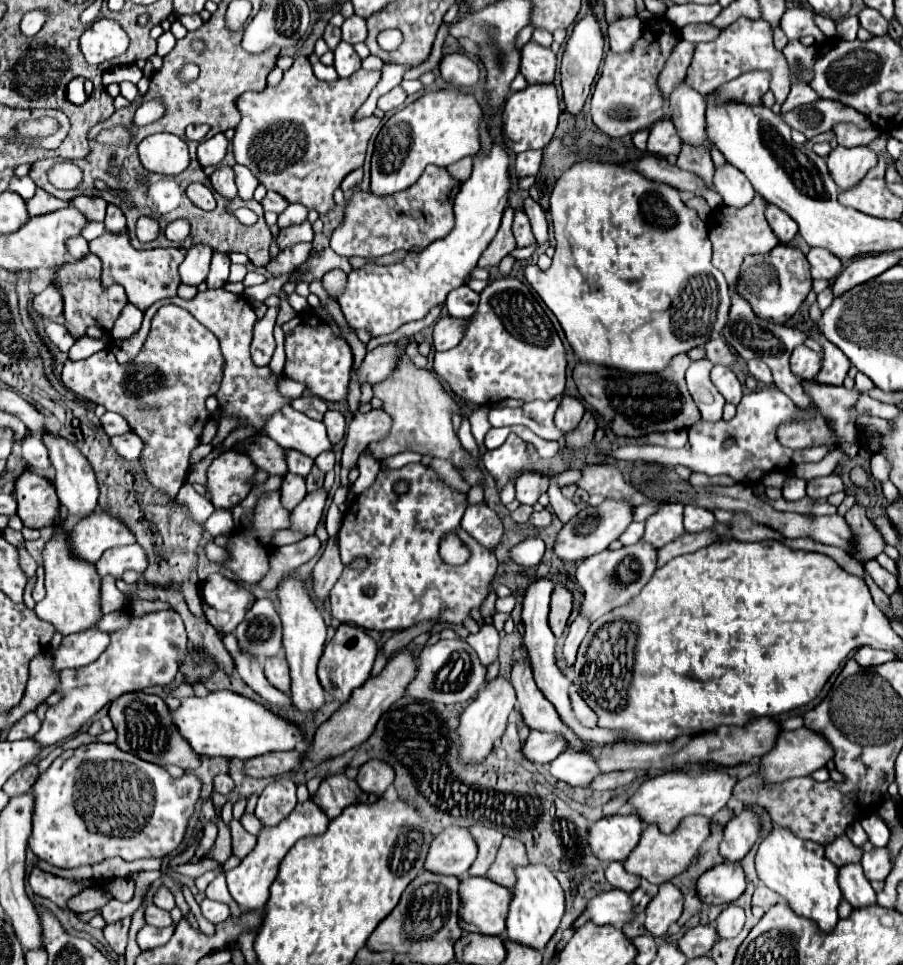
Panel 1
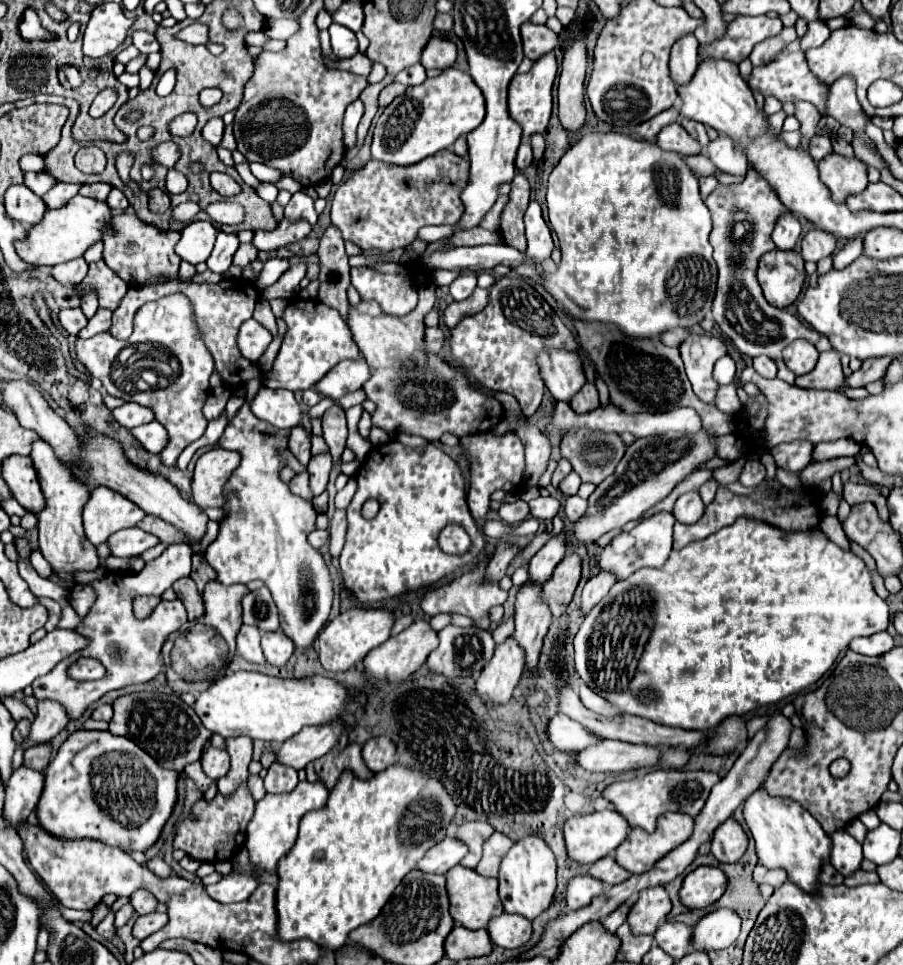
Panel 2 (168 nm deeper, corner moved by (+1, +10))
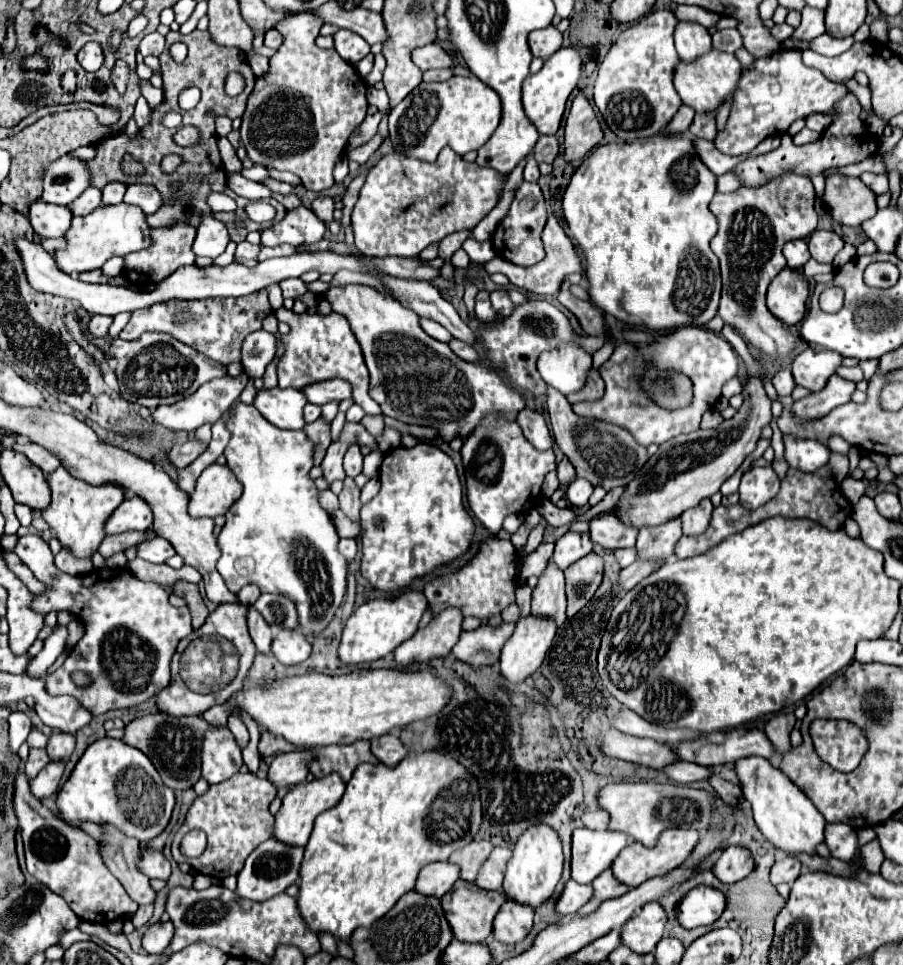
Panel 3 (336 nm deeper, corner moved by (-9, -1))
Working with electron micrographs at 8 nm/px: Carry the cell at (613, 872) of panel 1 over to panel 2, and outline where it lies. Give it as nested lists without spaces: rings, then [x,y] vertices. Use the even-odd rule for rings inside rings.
[[[614,854],[612,856],[606,856],[606,860],[598,860],[594,862],[590,868],[588,868],[588,874],[602,880],[604,884],[608,886],[616,886],[624,880],[628,880],[632,874],[628,870],[624,870],[620,864],[616,864],[614,860]]]

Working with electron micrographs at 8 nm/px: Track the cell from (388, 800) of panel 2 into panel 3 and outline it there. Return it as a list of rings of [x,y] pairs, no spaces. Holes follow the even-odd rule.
[[[436,749],[434,751],[424,751],[424,753],[418,753],[414,757],[402,759],[396,767],[386,767],[384,763],[378,763],[378,765],[364,763],[364,765],[360,765],[354,771],[352,779],[348,781],[346,793],[340,799],[340,803],[316,817],[314,831],[312,831],[310,841],[306,845],[306,853],[304,853],[304,861],[302,861],[302,869],[300,869],[300,893],[298,893],[298,907],[300,907],[300,913],[302,913],[304,921],[306,921],[306,925],[314,933],[330,931],[334,937],[340,937],[344,941],[350,939],[350,935],[352,935],[352,931],[356,927],[370,927],[376,919],[386,915],[404,893],[412,891],[414,883],[416,883],[416,877],[418,877],[418,873],[420,873],[420,869],[424,865],[434,863],[434,861],[446,861],[452,851],[462,849],[464,845],[468,845],[474,839],[474,835],[478,833],[480,823],[482,823],[482,805],[480,805],[478,781],[462,763],[458,763],[456,759],[452,759],[446,753],[438,753]]]

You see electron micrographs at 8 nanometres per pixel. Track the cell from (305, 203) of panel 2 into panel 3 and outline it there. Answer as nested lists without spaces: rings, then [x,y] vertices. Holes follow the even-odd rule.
[[[318,197],[312,203],[312,211],[316,213],[318,219],[322,219],[324,223],[332,221],[332,213],[334,213],[334,197]]]

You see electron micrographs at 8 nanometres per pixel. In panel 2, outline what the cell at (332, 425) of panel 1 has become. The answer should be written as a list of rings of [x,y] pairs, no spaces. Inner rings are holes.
[[[330,406],[322,416],[322,428],[324,428],[324,440],[330,446],[332,460],[340,460],[342,450],[346,448],[346,416],[340,406]]]

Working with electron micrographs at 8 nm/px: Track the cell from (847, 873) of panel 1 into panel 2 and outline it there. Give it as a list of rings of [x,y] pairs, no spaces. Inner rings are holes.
[[[846,830],[836,832],[830,838],[832,838],[830,864],[842,876],[852,876],[856,870],[860,870],[862,864],[862,844],[856,838],[852,838]]]

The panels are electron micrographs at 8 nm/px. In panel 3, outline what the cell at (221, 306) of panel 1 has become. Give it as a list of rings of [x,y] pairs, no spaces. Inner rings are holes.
[[[256,291],[244,297],[214,297],[214,299],[200,299],[200,301],[184,301],[184,299],[170,299],[164,303],[156,303],[152,307],[134,311],[130,323],[120,331],[120,339],[138,339],[146,331],[168,333],[180,343],[194,347],[198,353],[228,365],[240,361],[240,347],[248,333],[262,329],[262,319],[270,313],[268,291]]]

